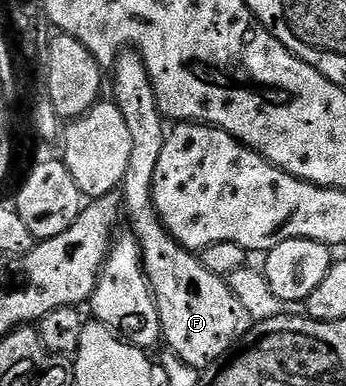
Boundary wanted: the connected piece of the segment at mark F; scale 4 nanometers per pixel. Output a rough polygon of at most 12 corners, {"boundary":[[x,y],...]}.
{"boundary":[[120,53],[130,130],[122,208],[167,351],[207,370],[250,317],[154,206],[165,117],[146,62]]}

